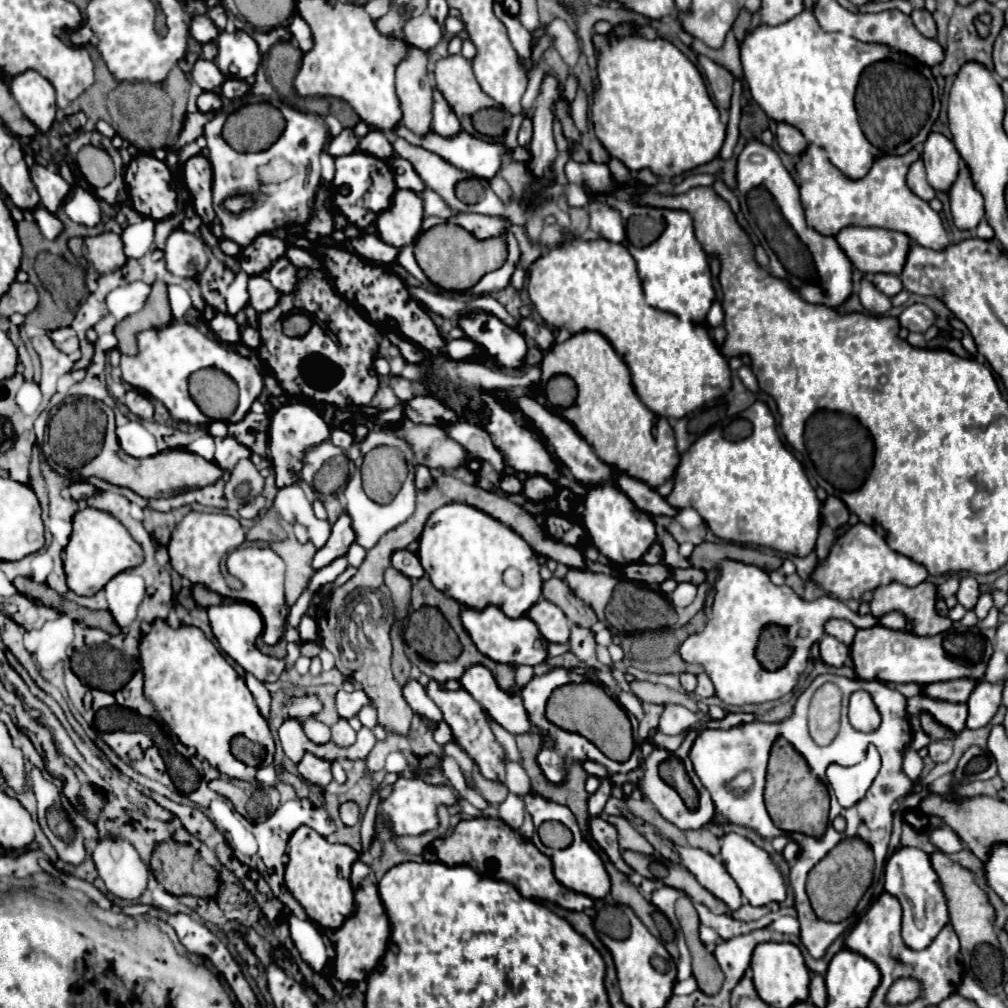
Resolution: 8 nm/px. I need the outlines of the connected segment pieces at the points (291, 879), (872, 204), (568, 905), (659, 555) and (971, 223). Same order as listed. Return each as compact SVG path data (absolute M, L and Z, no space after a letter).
M300 827L292 833L288 841L288 865L286 865L286 887L290 893L298 899L298 903L304 907L306 915L326 927L326 929L338 929L342 927L344 919L352 915L354 911L354 895L350 885L350 869L352 863L358 859L358 853L348 845L332 845L322 835L318 835L310 827Z
M808 145L796 163L796 181L802 193L802 207L806 213L806 221L820 235L838 235L844 227L860 225L860 227L880 227L890 231L900 231L910 235L918 245L942 251L952 241L942 225L940 215L918 195L914 195L906 185L908 167L920 159L916 149L908 151L902 157L884 155L876 159L866 177L852 181L846 179L826 157L826 153Z
M478 817L460 821L452 835L440 837L424 849L424 861L440 861L446 865L470 865L484 877L512 883L528 899L546 899L570 911L586 911L594 907L594 901L588 895L568 891L562 883L558 883L548 855L544 855L534 843L530 843L530 839L524 839L518 831L508 827L502 819Z
M656 541L656 543L652 543L652 547L644 553L644 557L642 557L642 561L644 563L650 563L650 565L654 565L654 563L660 563L664 559L664 551L662 551L662 545Z
M966 163L960 165L958 177L950 187L950 209L958 229L974 231L984 217L984 197L980 195L980 191L976 191L972 173L968 171Z

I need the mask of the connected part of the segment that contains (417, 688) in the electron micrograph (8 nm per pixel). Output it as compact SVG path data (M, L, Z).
M408 681L402 689L404 693L404 699L408 701L408 705L420 715L420 717L426 717L432 725L440 723L442 721L442 711L436 707L436 703L426 695L424 687L418 683L418 681Z

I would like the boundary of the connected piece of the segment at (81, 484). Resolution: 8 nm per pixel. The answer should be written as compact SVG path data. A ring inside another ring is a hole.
M74 481L68 488L70 495L75 500L86 499L86 497L92 497L98 493L96 487L92 487L90 483L86 481Z

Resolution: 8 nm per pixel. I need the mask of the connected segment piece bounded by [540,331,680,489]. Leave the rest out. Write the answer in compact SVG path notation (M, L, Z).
M582 331L564 343L554 343L540 363L544 385L552 375L568 375L578 385L578 399L568 409L556 409L574 429L592 445L596 455L614 469L648 483L650 487L662 485L674 475L680 453L676 451L674 431L666 421L656 419L638 399L626 363L616 355L614 347L596 331Z

